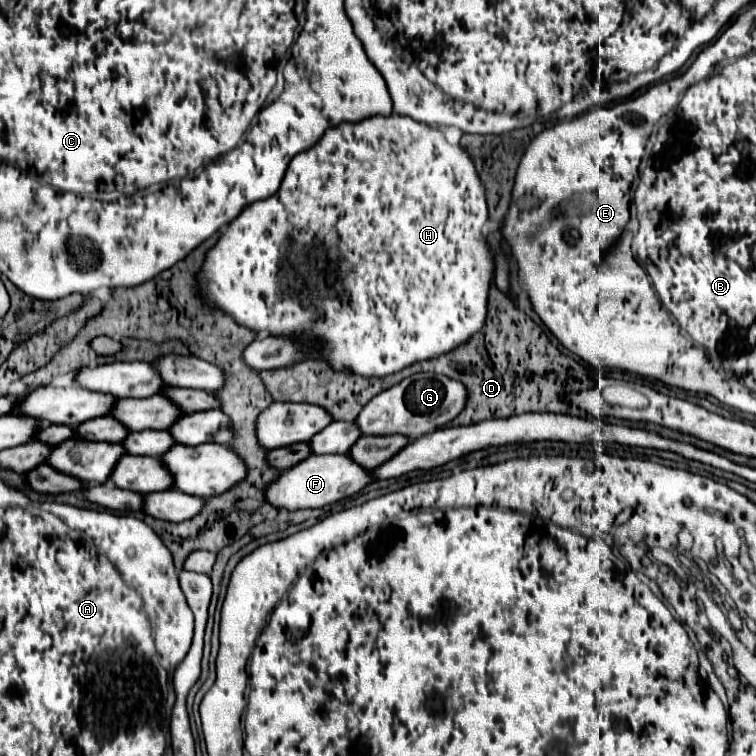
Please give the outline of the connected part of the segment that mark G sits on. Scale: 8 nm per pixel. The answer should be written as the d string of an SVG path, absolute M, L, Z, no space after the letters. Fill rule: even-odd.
M412 374L398 382L396 386L380 392L356 418L362 434L384 436L384 434L404 434L408 438L420 438L430 430L438 430L444 424L452 422L466 404L468 390L464 390L462 382L448 378L444 374Z

